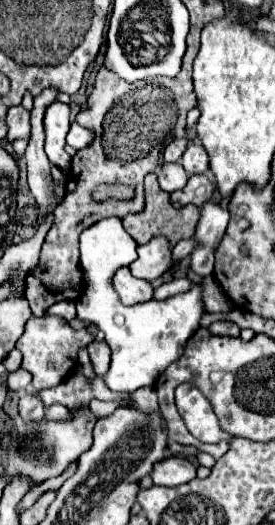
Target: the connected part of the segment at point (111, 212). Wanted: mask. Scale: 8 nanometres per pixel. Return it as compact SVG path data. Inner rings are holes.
M105 66L97 72L97 80L95 80L93 92L89 94L89 106L87 106L87 110L81 110L75 116L75 120L81 126L87 126L87 128L95 130L95 140L85 150L79 150L73 156L71 172L69 172L71 182L67 186L67 194L65 194L63 202L53 210L55 224L51 226L51 230L49 230L49 234L45 238L45 244L41 248L39 266L35 266L35 270L31 270L29 276L27 276L27 300L31 304L33 316L43 316L49 306L53 306L57 300L61 300L65 296L65 292L67 292L67 298L69 298L69 294L73 292L71 290L71 274L75 274L75 270L79 274L79 296L81 296L81 290L83 290L83 270L79 266L79 234L85 228L89 228L91 224L95 224L95 222L99 222L103 218L109 218L109 216L115 216L115 218L123 220L127 214L135 214L135 212L143 210L143 206L145 206L143 178L149 172L157 170L159 156L161 156L163 148L175 136L173 128L175 128L177 120L179 120L179 112L185 110L185 114L187 114L191 108L197 106L191 70L193 70L193 66L183 66L177 78L145 78L145 80L135 82L135 84L123 82L123 78L119 78L117 74L107 70ZM97 184L131 184L135 188L135 192L137 192L137 196L133 200L127 201L109 198L103 202L95 202L91 198L91 192L93 192L93 188Z

